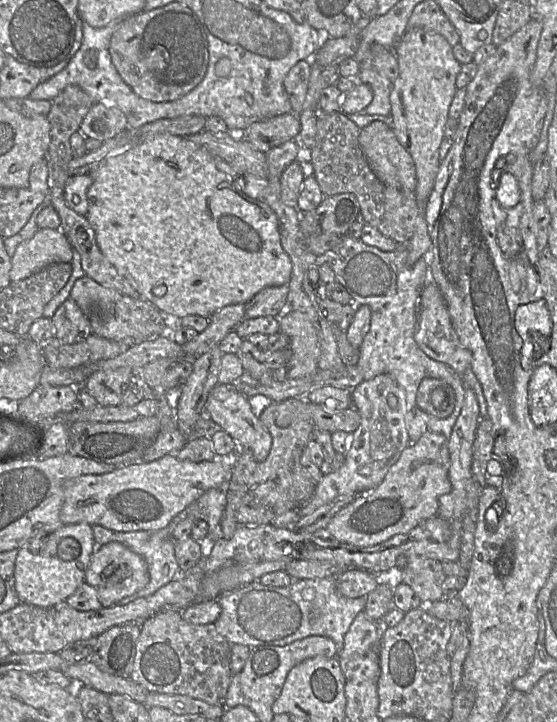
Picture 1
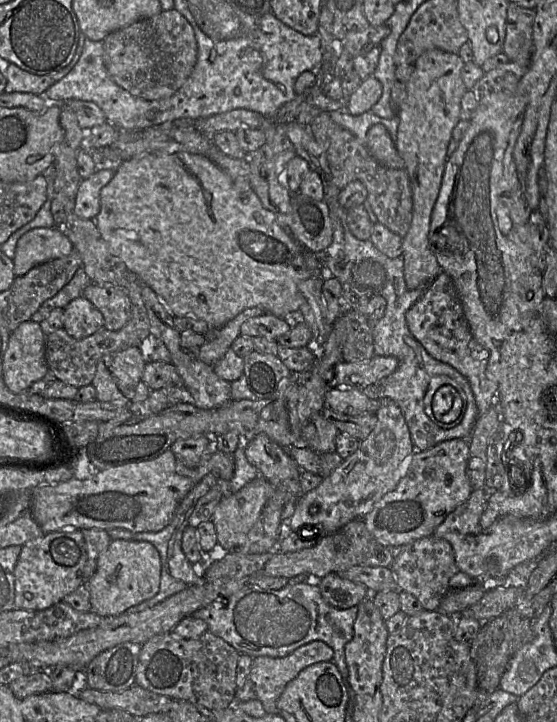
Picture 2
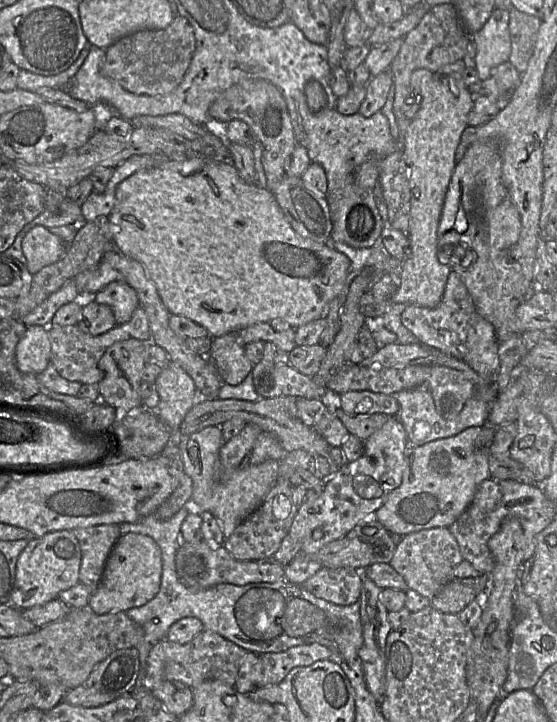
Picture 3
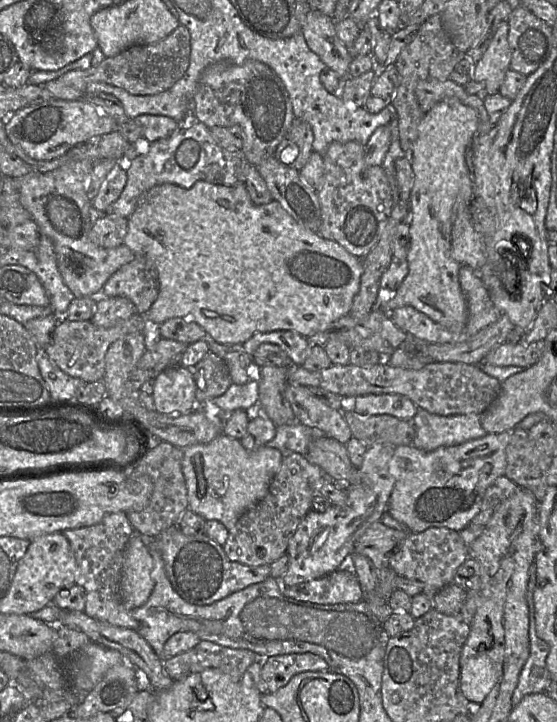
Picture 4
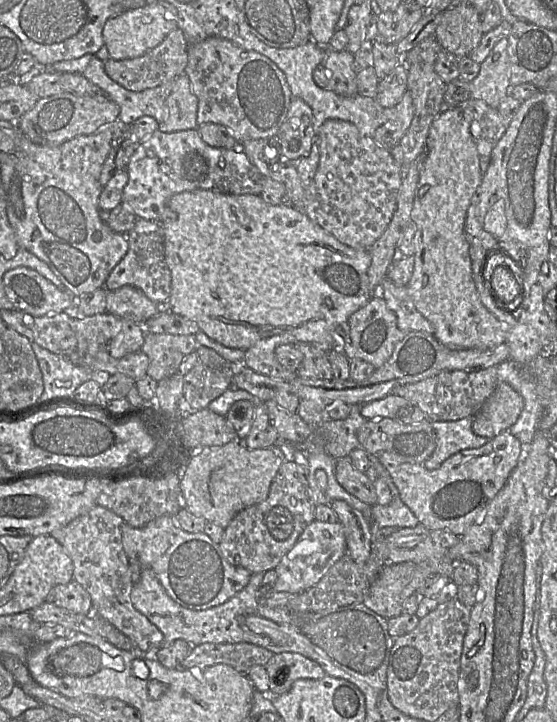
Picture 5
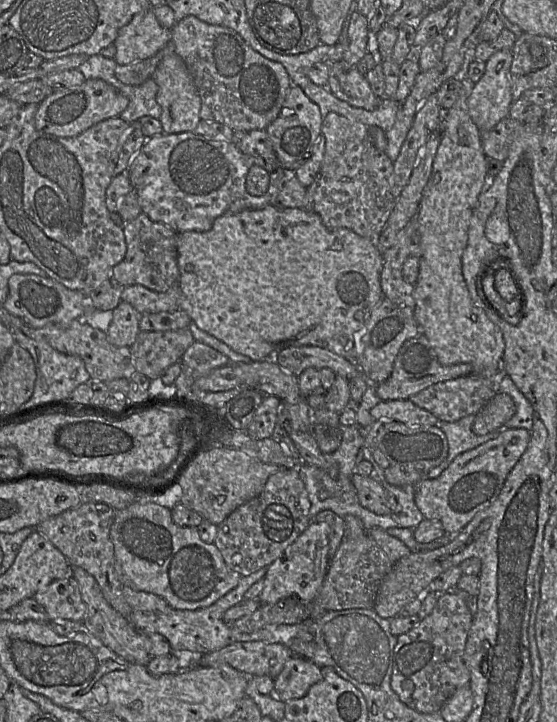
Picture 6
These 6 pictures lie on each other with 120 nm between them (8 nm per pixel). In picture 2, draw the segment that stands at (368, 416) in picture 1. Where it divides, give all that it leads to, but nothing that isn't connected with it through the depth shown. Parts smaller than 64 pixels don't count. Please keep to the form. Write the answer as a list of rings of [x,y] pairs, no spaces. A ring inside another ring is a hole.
[[[379,398],[379,402],[374,413],[377,418],[376,425],[370,434],[360,441],[357,450],[345,458],[330,475],[324,477],[317,488],[302,494],[297,500],[295,512],[289,520],[291,530],[297,530],[303,525],[317,524],[324,528],[324,538],[349,522],[362,519],[386,493],[397,487],[404,474],[404,467],[416,449],[399,405],[389,398]]]

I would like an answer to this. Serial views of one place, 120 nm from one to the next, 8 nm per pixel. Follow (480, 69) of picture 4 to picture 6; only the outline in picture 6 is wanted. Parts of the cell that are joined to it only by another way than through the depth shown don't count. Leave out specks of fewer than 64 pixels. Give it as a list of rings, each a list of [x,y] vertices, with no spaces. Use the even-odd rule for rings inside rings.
[[[511,49],[494,53],[485,62],[485,73],[474,84],[468,108],[471,119],[480,132],[491,130],[510,114],[514,101],[509,72],[512,61]]]

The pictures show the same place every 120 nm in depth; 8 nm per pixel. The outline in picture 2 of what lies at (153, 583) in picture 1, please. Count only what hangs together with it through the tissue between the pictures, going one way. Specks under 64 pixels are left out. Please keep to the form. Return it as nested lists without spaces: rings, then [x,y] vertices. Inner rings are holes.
[[[206,475],[200,482],[195,484],[177,506],[171,522],[159,532],[131,532],[118,528],[107,530],[111,540],[145,541],[151,543],[160,555],[161,577],[159,591],[152,598],[128,608],[124,613],[134,613],[150,608],[188,587],[199,585],[203,581],[203,573],[201,573],[198,568],[195,568],[183,553],[182,535],[185,528],[188,526],[190,515],[194,510],[193,506],[209,491],[210,486],[215,484],[216,479],[213,475]]]

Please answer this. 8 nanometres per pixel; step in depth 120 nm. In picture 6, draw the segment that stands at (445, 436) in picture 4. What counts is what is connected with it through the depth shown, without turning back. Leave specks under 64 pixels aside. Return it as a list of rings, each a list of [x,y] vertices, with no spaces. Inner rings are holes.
[[[471,414],[453,422],[440,422],[439,428],[445,433],[448,441],[448,455],[438,466],[432,468],[427,478],[437,478],[460,454],[478,447],[493,439],[500,432],[491,432],[485,435],[476,435],[472,431],[475,415]]]

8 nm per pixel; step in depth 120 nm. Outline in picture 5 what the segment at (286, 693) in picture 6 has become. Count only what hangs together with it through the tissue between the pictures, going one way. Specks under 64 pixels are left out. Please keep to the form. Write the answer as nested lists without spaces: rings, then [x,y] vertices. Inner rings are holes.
[[[292,652],[274,654],[265,668],[271,697],[288,692],[298,679],[320,679],[325,676],[317,662]]]

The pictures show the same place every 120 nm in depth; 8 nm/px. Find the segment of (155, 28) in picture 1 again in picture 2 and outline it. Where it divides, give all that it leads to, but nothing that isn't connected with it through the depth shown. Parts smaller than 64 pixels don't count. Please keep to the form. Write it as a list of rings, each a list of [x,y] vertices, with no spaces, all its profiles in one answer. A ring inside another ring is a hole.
[[[175,8],[116,30],[103,42],[104,64],[110,77],[132,95],[145,100],[160,100],[177,93],[190,77],[198,58],[194,29]]]

